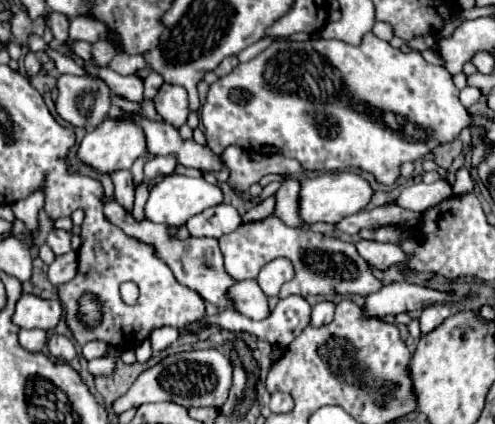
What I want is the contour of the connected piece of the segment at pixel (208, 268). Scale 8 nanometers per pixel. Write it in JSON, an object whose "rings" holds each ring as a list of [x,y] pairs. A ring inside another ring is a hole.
{"rings":[[[116,200],[112,202],[106,202],[104,204],[104,214],[106,218],[116,224],[118,228],[124,230],[126,236],[130,238],[136,238],[138,242],[144,242],[148,244],[154,254],[174,272],[174,278],[196,290],[206,302],[214,304],[216,308],[224,308],[224,310],[232,310],[234,308],[234,302],[230,300],[230,288],[236,284],[236,280],[226,272],[224,268],[224,262],[222,262],[222,252],[218,248],[218,242],[214,238],[208,238],[208,242],[198,242],[196,246],[192,244],[194,240],[192,238],[186,238],[186,240],[180,240],[178,236],[172,234],[172,230],[166,226],[166,224],[156,224],[156,222],[150,222],[150,220],[136,220],[130,212],[126,212]]]}

